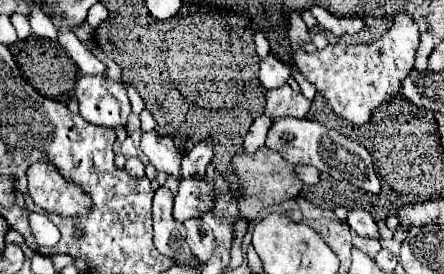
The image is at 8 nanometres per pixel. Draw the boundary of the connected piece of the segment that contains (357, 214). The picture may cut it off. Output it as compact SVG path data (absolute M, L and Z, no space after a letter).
M348 210L346 222L356 234L368 236L368 238L378 238L378 226L366 210Z

